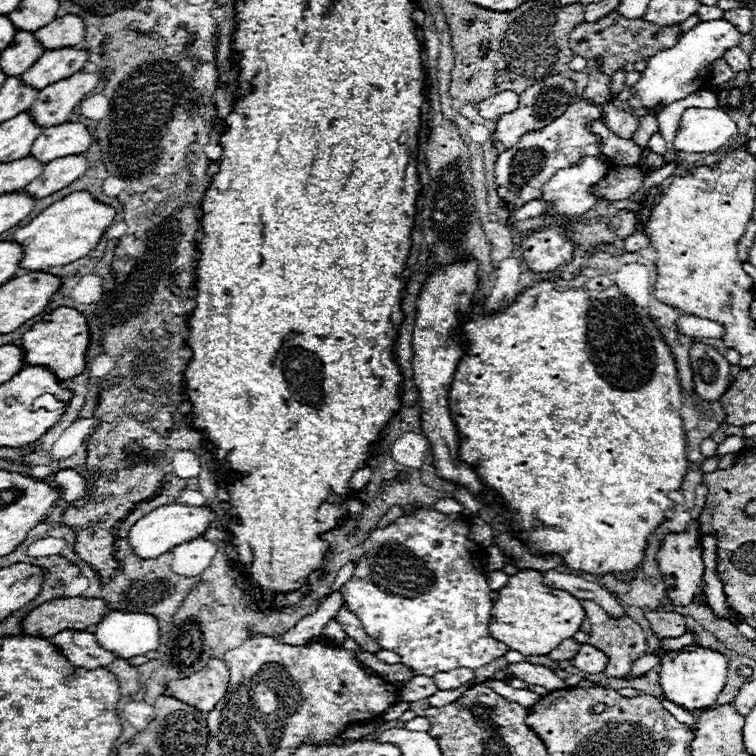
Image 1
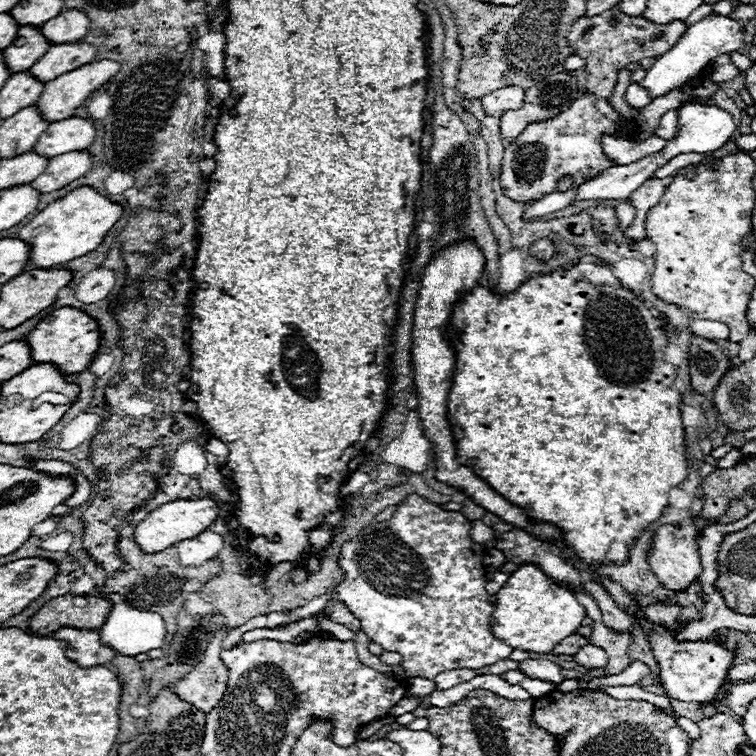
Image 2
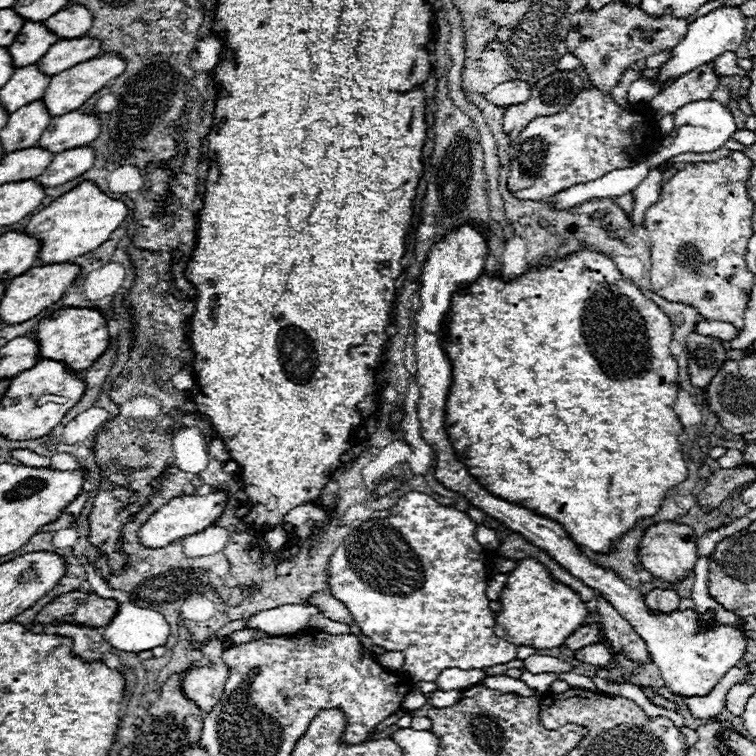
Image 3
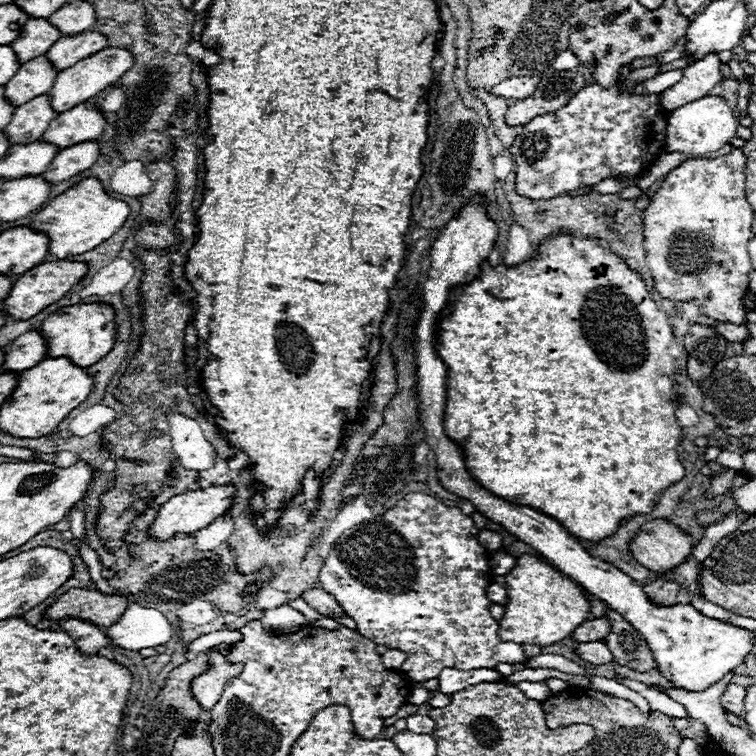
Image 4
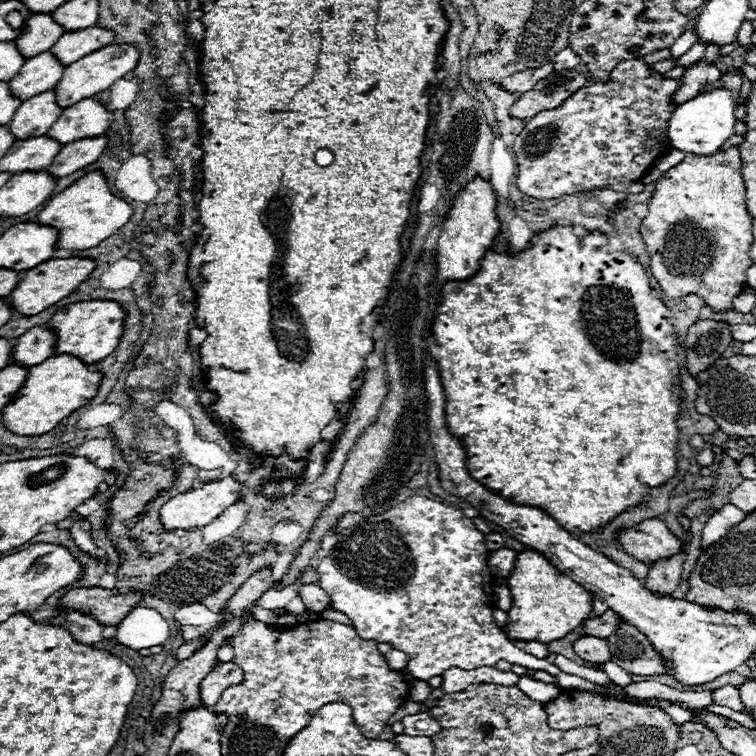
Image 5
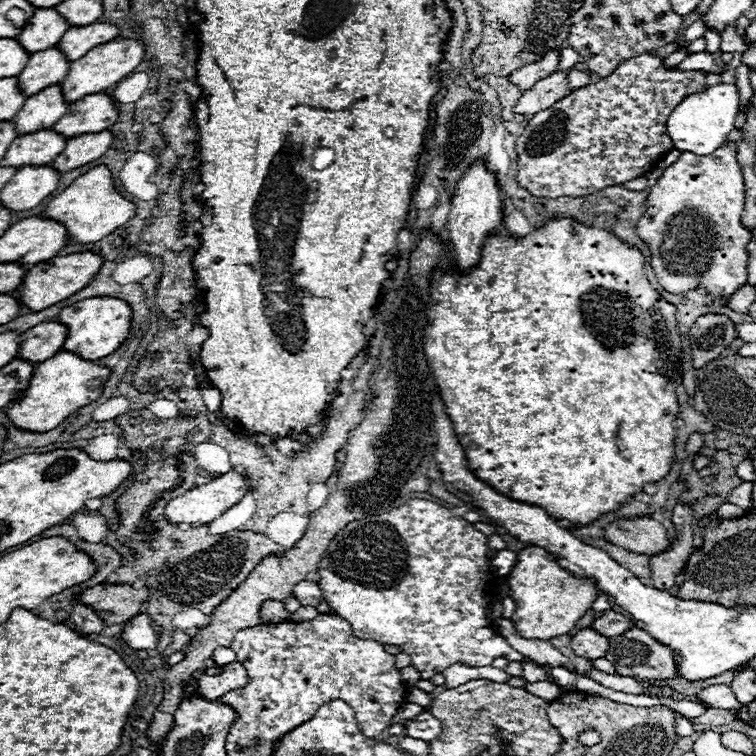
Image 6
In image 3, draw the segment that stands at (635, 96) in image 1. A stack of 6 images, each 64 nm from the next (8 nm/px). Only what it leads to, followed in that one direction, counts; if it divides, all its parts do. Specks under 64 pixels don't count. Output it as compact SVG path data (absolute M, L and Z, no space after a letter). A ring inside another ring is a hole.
M720 6L714 12L700 16L698 20L694 20L688 26L688 32L684 34L684 38L676 44L676 48L672 48L672 56L658 68L658 74L654 76L654 80L666 82L670 78L680 78L688 72L692 72L694 68L712 62L716 56L724 54L724 52L734 52L736 48L740 48L746 40L746 18L740 14L740 8L728 8L728 6Z

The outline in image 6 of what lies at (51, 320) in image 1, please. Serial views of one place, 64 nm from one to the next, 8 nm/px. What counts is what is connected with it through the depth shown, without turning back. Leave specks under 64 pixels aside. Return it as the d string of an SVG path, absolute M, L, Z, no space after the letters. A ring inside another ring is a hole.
M100 296L86 298L82 302L66 306L56 318L62 326L66 324L66 330L68 330L62 350L72 352L86 360L98 360L98 358L108 356L126 340L128 330L130 330L130 316L132 316L132 308L126 302L114 300L108 296L106 298L100 298Z

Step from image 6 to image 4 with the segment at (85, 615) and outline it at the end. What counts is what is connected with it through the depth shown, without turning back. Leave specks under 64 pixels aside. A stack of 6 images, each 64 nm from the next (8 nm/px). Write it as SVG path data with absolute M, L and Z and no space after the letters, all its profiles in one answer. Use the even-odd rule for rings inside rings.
M68 618L60 624L60 630L64 630L68 636L72 636L76 648L82 654L96 656L96 654L100 654L102 648L110 646L110 640L104 636L102 628L94 626L92 622L86 622L86 620Z

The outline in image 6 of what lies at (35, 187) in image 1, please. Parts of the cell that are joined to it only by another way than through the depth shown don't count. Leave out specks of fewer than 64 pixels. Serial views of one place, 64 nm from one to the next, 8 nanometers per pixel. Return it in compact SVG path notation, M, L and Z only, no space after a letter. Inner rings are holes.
M108 130L90 136L76 136L74 140L66 142L66 148L50 166L60 174L66 174L78 166L98 160L110 148L110 144L112 144L112 134Z

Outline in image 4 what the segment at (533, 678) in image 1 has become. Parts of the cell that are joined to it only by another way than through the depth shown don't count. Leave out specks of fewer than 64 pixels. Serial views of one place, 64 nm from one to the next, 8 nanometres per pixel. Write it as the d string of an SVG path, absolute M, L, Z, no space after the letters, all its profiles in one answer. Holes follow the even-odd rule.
M538 654L538 656L530 656L528 662L526 662L528 668L550 668L550 670L560 670L560 672L566 672L566 674L586 674L586 670L570 660L566 660L564 656L558 656L558 654Z

